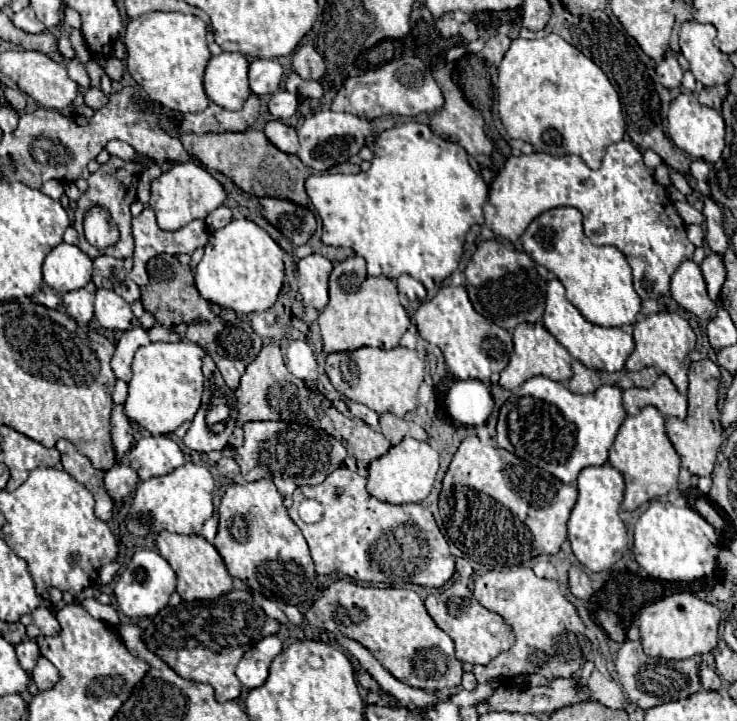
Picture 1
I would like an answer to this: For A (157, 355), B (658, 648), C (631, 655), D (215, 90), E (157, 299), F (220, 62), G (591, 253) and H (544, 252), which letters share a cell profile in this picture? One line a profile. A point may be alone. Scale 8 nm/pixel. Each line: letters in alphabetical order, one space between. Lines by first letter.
A
B
C
D F
E
G H

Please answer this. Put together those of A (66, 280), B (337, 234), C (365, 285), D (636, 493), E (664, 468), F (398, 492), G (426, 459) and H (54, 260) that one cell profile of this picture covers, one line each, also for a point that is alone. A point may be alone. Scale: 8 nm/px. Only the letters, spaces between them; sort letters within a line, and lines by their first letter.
A H
B
C
D E
F G

